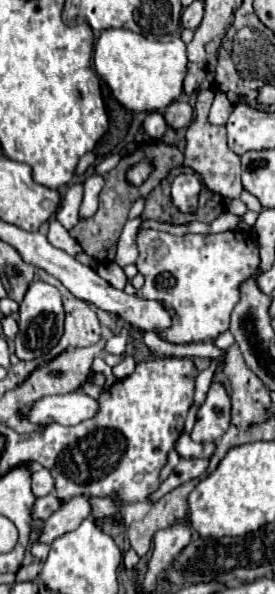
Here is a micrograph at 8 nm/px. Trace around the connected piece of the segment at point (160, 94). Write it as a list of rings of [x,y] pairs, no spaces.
[[[124,28],[104,30],[94,48],[94,68],[97,75],[110,86],[114,98],[128,110],[134,112],[156,112],[164,110],[182,94],[182,82],[186,78],[187,52],[186,44],[181,40],[180,32],[164,36],[153,34],[134,34]]]

